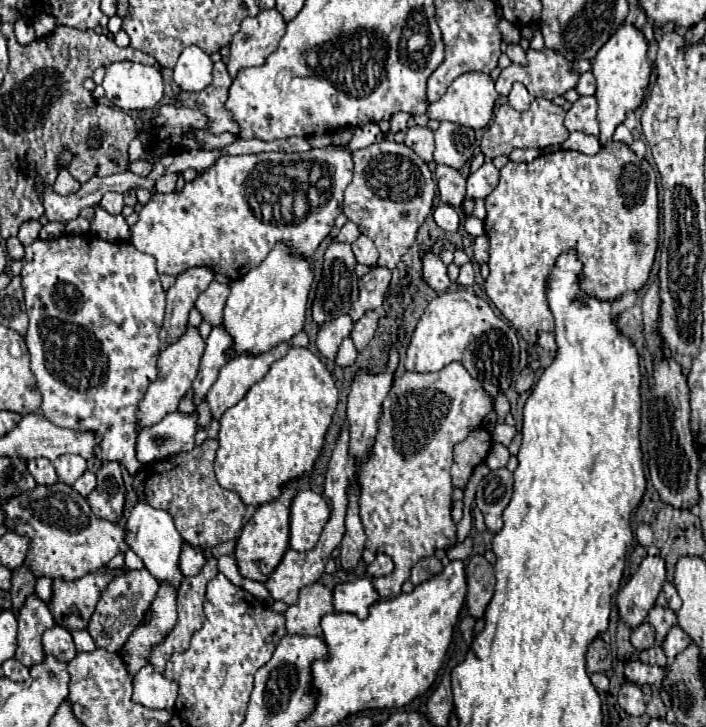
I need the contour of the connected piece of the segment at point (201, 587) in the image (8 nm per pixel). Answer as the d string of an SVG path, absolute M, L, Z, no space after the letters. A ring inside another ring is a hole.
M207 558L203 570L197 574L197 576L187 576L183 578L181 586L179 586L179 594L177 594L177 622L173 626L173 630L159 642L151 648L151 654L149 654L149 662L153 668L157 668L157 672L163 672L169 656L173 652L185 652L185 648L189 648L189 640L193 636L195 630L201 628L203 620L205 620L205 614L203 614L203 600L205 600L205 588L209 584L209 580L213 580L217 576L217 558Z

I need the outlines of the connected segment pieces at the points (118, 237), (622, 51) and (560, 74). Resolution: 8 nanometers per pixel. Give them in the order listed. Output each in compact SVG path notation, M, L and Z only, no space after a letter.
M97 204L91 220L91 234L109 242L127 242L129 226L121 214L109 214L101 204Z
M623 24L591 60L591 68L597 80L595 98L599 102L599 112L597 112L601 124L599 142L601 146L605 146L611 140L615 128L625 122L627 112L637 110L645 100L645 88L649 86L649 74L651 74L645 36L633 24Z
M549 48L541 52L529 50L527 60L527 66L511 64L501 72L495 82L495 90L499 92L499 96L507 96L513 82L523 82L531 94L547 100L553 100L555 96L565 94L569 88L575 88L579 74L575 74L571 70L571 62L561 60L557 52Z

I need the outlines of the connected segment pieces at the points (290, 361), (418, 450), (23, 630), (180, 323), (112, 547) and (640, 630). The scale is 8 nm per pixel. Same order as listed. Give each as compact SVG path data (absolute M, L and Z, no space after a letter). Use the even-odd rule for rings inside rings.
M289 348L287 356L277 360L243 400L223 412L215 456L217 482L237 492L247 506L277 500L289 482L313 470L337 400L339 394L327 366L307 348Z
M447 364L433 374L405 372L395 378L383 402L379 430L371 450L359 466L359 516L367 532L365 548L389 554L395 570L389 576L370 578L383 598L401 594L411 568L435 550L447 550L457 542L457 526L451 520L451 466L453 448L463 442L493 410L489 396L461 364Z
M35 592L29 594L25 598L23 608L19 610L19 636L17 636L19 646L15 658L29 668L33 664L39 664L45 658L41 648L41 636L53 624L55 622L47 604L41 598L37 598Z
M189 268L177 276L177 282L167 290L167 312L163 328L167 330L165 344L177 342L187 330L189 310L195 306L197 296L215 278L211 268Z
M63 482L53 486L35 486L29 492L13 496L7 504L3 504L3 510L5 526L31 540L25 564L35 572L35 576L61 576L75 580L101 568L117 552L125 552L129 548L125 544L123 528L91 514L93 510L87 500Z
M641 624L641 626L633 628L631 644L633 644L639 652L653 648L653 642L655 642L655 636L653 636L653 628L649 628L649 624Z

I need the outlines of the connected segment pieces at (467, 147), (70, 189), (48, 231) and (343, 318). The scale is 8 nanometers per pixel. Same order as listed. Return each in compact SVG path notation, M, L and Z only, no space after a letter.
M441 122L434 131L433 160L437 164L461 170L467 160L473 157L473 140L475 132L471 128L453 122Z
M63 170L63 172L59 172L59 176L57 176L53 188L55 188L57 194L61 194L61 196L69 196L69 194L75 194L75 192L81 188L81 184L79 184L69 172Z
M47 222L41 230L41 238L59 238L65 234L65 222Z
M341 314L341 316L325 322L319 328L319 334L317 334L317 348L319 348L319 352L327 360L335 360L337 348L343 342L343 338L349 336L351 328L353 328L353 320L351 320L349 314Z

